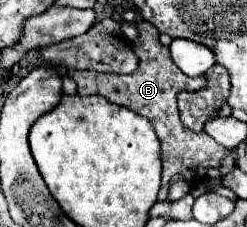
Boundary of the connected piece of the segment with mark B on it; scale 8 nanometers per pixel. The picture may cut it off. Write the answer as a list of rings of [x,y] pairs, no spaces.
[[[138,19],[136,21],[138,37],[132,41],[132,49],[138,57],[138,69],[130,75],[116,75],[116,73],[96,73],[96,71],[72,71],[68,73],[70,79],[76,81],[78,85],[78,95],[102,95],[106,101],[112,101],[114,105],[132,109],[134,113],[148,117],[154,125],[154,131],[158,133],[160,145],[162,145],[162,187],[158,193],[158,201],[164,201],[168,197],[168,187],[170,179],[176,173],[182,173],[186,181],[194,187],[204,181],[206,171],[210,167],[220,167],[222,159],[230,153],[222,145],[218,145],[210,135],[194,133],[186,129],[178,117],[176,109],[176,93],[180,89],[190,89],[198,91],[204,87],[206,79],[204,77],[188,77],[184,75],[170,57],[170,49],[160,45],[158,29],[148,23]]]

